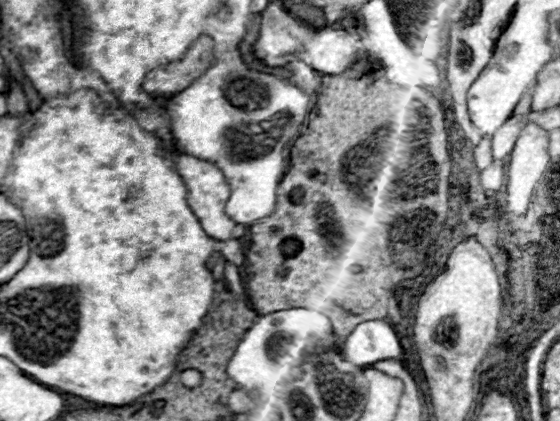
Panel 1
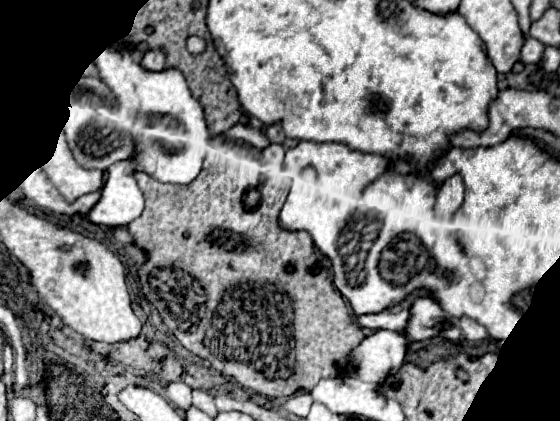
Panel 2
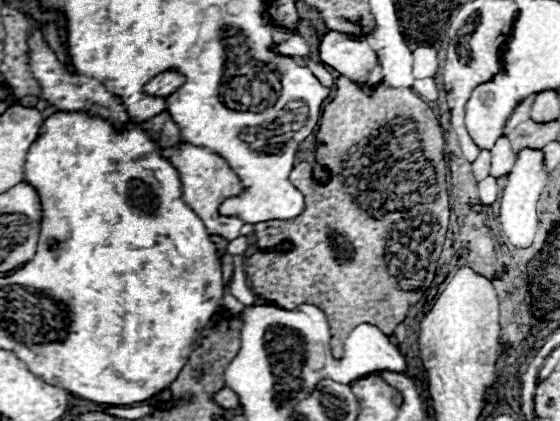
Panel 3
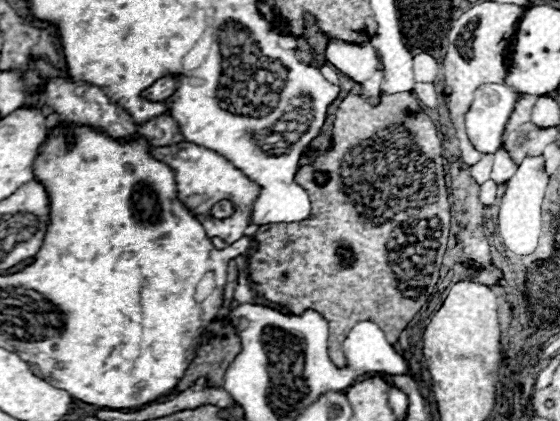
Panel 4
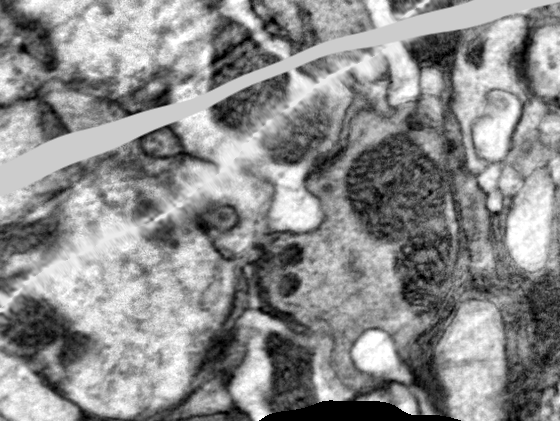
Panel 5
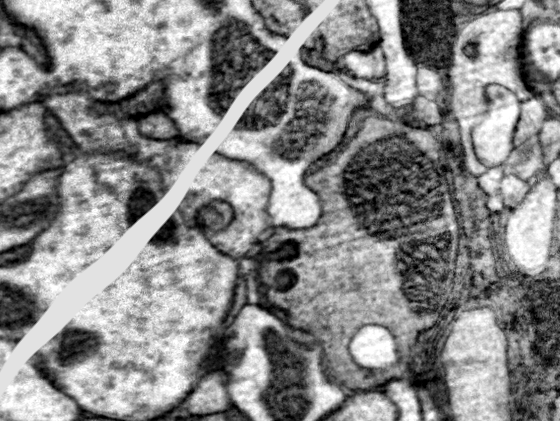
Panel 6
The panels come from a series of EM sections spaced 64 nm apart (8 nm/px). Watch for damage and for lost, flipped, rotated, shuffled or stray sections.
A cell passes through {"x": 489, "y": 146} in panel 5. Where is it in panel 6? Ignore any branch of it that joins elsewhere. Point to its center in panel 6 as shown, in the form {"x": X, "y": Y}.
{"x": 493, "y": 139}

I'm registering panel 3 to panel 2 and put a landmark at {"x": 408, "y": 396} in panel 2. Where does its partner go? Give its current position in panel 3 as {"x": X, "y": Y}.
{"x": 355, "y": 1}

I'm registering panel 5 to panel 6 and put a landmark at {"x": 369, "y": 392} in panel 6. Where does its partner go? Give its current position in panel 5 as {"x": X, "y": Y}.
{"x": 370, "y": 395}

